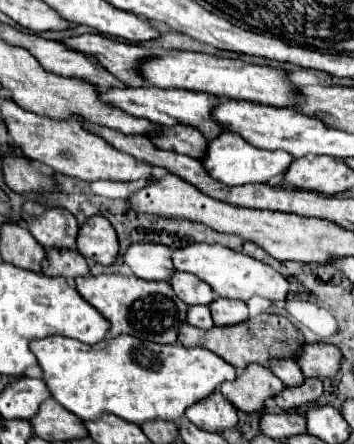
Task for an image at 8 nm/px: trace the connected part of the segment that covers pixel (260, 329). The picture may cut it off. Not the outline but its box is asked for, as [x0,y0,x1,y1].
[178,313,302,371]

